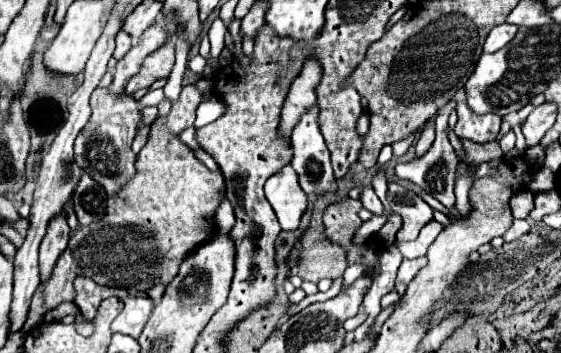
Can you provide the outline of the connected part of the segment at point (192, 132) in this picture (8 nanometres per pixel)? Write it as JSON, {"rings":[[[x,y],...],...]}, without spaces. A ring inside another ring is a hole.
{"rings":[[[189,127],[180,134],[180,138],[194,151],[203,150],[203,148],[201,148],[201,144],[199,144],[199,140],[197,140],[196,132],[196,127]]]}

